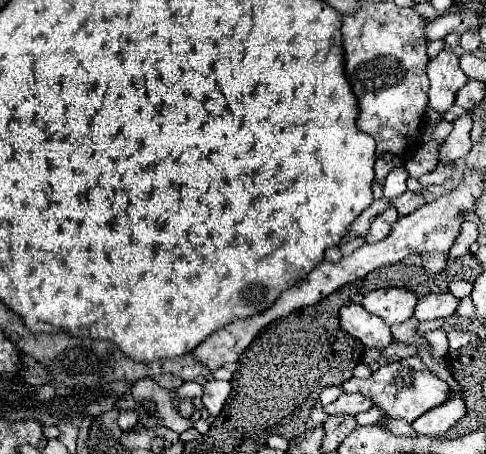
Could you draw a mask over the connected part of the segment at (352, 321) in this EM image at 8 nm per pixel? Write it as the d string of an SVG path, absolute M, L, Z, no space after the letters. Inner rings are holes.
M346 304L340 310L340 330L360 340L366 348L386 348L394 342L390 328L378 318L368 314L362 304Z

